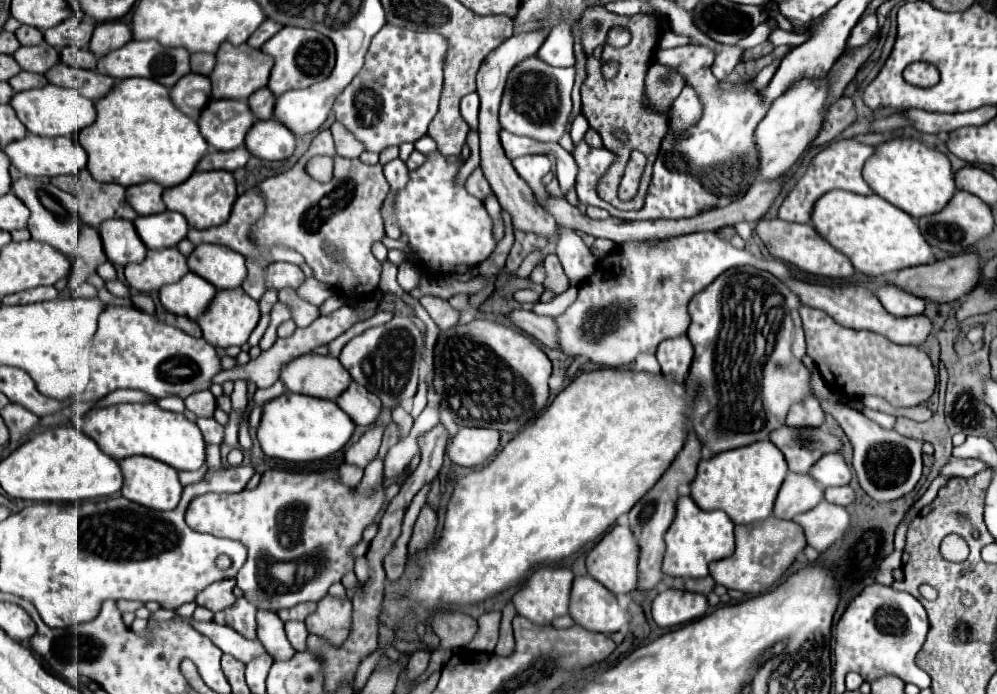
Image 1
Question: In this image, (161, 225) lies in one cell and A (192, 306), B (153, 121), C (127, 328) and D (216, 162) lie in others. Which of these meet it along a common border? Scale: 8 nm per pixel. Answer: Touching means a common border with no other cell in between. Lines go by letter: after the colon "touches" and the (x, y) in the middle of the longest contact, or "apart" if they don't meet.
A: apart
B: apart
C: apart
D: apart

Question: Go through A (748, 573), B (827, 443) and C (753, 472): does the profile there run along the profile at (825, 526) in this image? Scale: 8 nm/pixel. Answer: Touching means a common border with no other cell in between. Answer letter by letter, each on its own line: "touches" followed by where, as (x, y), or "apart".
A: touches (802, 530)
B: apart
C: apart

